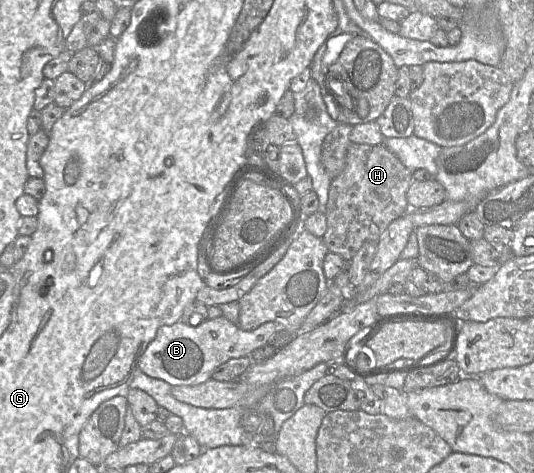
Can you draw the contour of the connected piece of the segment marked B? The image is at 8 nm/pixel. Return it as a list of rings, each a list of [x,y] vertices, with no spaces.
[[[224,316],[205,319],[198,326],[178,321],[161,326],[138,360],[138,369],[147,376],[172,386],[195,386],[211,379],[217,367],[232,358],[246,357],[253,350],[267,344],[278,330],[274,322],[266,322],[251,331],[244,331]]]

